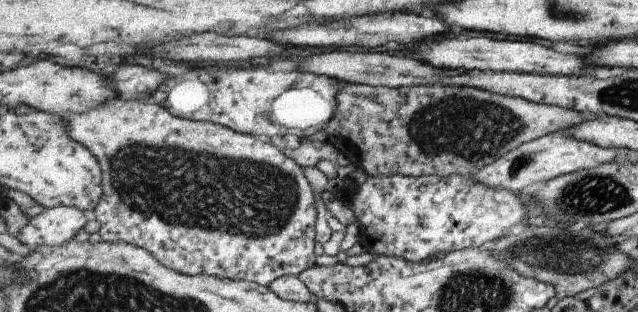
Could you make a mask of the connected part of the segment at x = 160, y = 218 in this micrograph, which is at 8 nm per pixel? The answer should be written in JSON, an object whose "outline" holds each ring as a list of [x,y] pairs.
{"outline":[[[122,98],[110,99],[108,103],[84,113],[84,115],[67,114],[68,133],[72,139],[84,143],[94,151],[94,155],[100,159],[100,165],[104,169],[105,195],[96,211],[97,219],[101,223],[103,241],[128,242],[146,248],[160,263],[166,267],[186,275],[211,275],[234,281],[251,281],[263,286],[271,286],[277,279],[285,275],[301,276],[306,270],[316,266],[316,241],[318,239],[318,207],[316,207],[316,194],[306,177],[306,171],[302,170],[302,164],[292,159],[286,152],[268,141],[262,141],[252,134],[246,134],[214,122],[189,120],[175,115],[167,107],[161,104],[144,103],[144,101],[128,101]]]}

